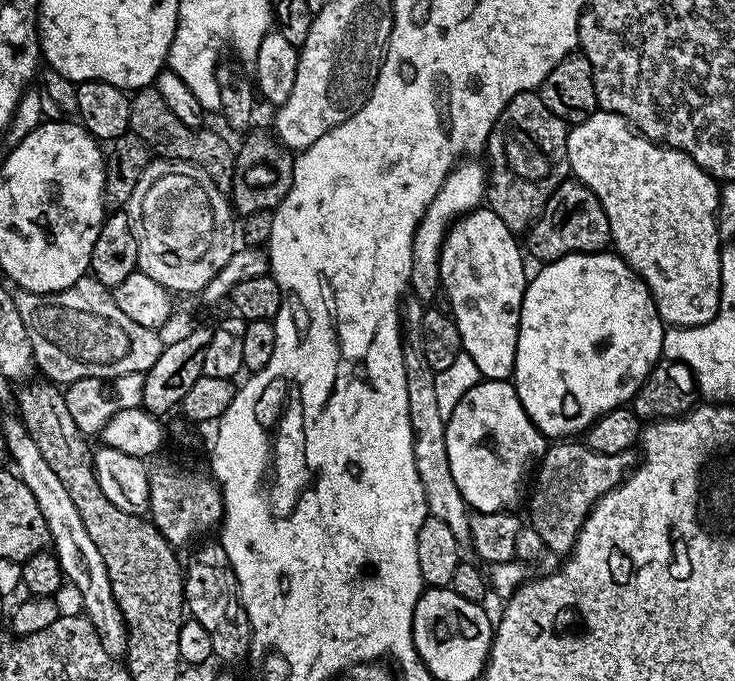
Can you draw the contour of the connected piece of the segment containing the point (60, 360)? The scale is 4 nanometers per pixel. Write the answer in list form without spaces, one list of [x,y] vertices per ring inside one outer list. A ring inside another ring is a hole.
[[[91,274],[61,292],[20,290],[15,297],[22,322],[26,322],[26,334],[30,334],[37,369],[43,370],[52,360],[51,375],[64,386],[87,376],[148,372],[165,346],[157,329],[138,326],[138,322],[126,318],[113,302],[110,289]]]

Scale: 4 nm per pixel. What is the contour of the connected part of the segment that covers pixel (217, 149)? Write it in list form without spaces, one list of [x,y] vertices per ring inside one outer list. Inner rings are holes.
[[[154,86],[141,88],[130,99],[129,129],[146,142],[149,153],[161,160],[178,160],[181,165],[193,164],[205,172],[203,175],[214,185],[215,191],[225,194],[232,191],[232,175],[236,165],[236,152],[216,132],[207,126],[191,128],[171,112],[170,106],[162,102],[162,94]],[[216,183],[216,184],[215,184]]]

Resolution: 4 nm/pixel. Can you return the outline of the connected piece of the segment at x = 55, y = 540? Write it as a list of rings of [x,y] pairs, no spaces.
[[[19,419],[6,421],[2,435],[8,443],[8,454],[16,475],[22,482],[26,482],[30,494],[34,494],[34,499],[38,501],[38,510],[42,510],[42,518],[46,518],[50,548],[64,571],[67,583],[73,584],[80,591],[80,600],[85,608],[83,611],[98,630],[102,646],[106,646],[106,650],[114,658],[123,657],[128,651],[128,631],[118,610],[118,602],[114,602],[106,562],[102,562],[98,546],[94,546],[90,534],[86,534],[86,525],[82,522],[82,514],[78,514],[78,506],[74,506],[66,486],[62,486],[62,478],[58,478],[58,474],[50,470],[46,458],[42,458],[42,450],[34,446],[30,434]]]

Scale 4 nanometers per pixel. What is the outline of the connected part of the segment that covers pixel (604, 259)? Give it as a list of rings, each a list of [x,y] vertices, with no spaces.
[[[615,251],[602,252],[575,252],[569,256],[563,256],[557,260],[547,261],[544,268],[536,277],[527,281],[524,290],[524,301],[520,311],[520,329],[518,330],[518,350],[516,351],[516,370],[514,383],[516,393],[534,426],[546,438],[572,438],[577,434],[583,434],[592,427],[593,422],[602,414],[606,414],[615,408],[623,408],[635,396],[642,382],[650,374],[650,370],[662,359],[662,342],[666,325],[660,319],[656,304],[652,301],[652,295],[644,280],[633,270],[630,265]]]

